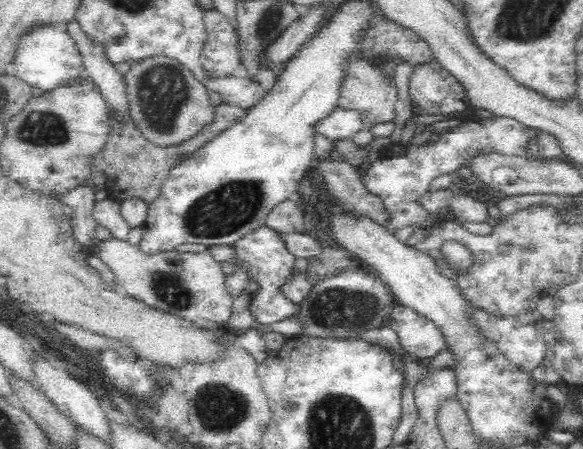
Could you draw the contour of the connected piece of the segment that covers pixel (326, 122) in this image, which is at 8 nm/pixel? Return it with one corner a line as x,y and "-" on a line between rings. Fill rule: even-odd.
334,108
330,114
320,118
320,122
314,124
314,132
334,140
334,142
346,142
352,140
356,132
364,128
364,122
358,112
346,110
346,108

